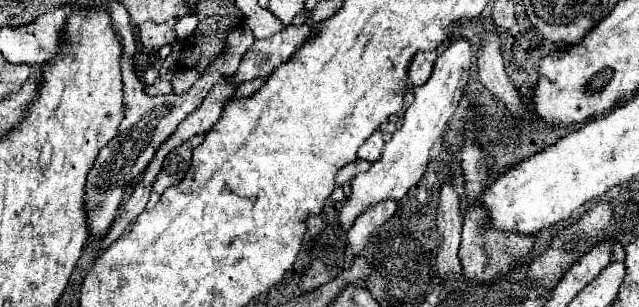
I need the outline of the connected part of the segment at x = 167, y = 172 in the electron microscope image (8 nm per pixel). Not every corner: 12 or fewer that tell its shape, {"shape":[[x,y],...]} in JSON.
{"shape":[[204,135],[184,141],[164,159],[146,209],[190,169],[192,149]]}

